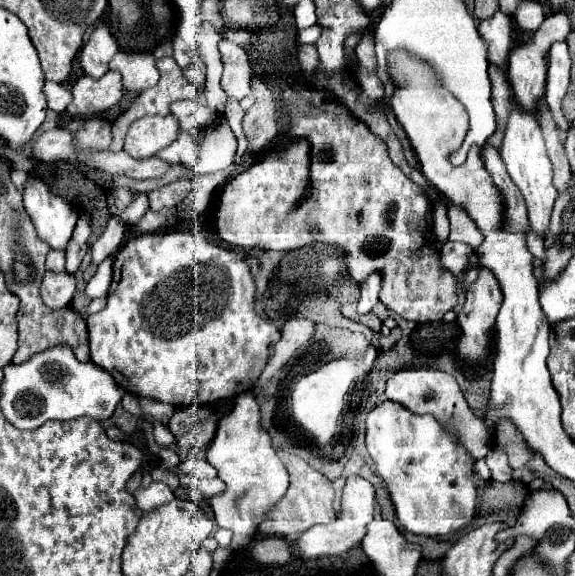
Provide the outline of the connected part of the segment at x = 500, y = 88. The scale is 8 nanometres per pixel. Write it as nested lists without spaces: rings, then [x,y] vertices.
[[[490,65],[490,81],[492,81],[492,105],[496,113],[496,133],[488,139],[490,145],[500,147],[504,137],[504,125],[508,119],[508,99],[510,99],[510,85],[506,81],[506,75],[500,67]]]

